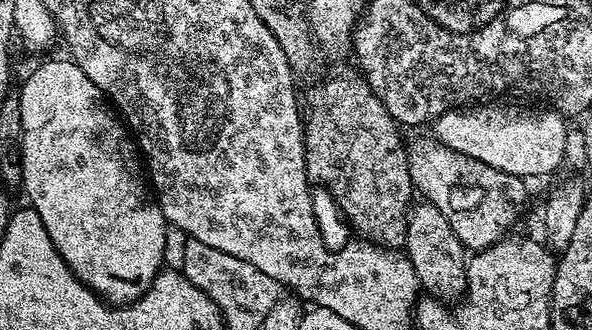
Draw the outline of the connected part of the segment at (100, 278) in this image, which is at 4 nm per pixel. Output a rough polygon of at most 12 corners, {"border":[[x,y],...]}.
{"border":[[74,60],[18,90],[30,208],[116,307],[169,222],[128,126]]}

